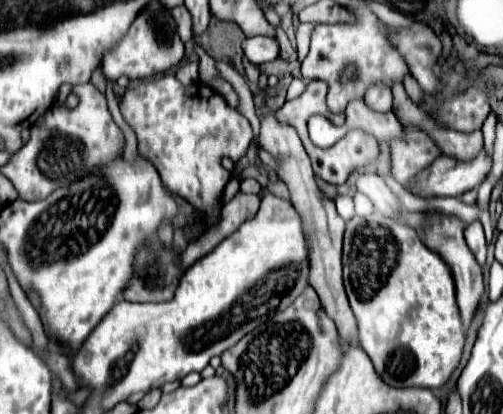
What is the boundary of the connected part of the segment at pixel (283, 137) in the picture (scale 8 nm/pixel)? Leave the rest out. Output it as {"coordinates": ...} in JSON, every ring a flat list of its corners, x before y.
{"coordinates":[[274,113,262,115,260,121,260,135,258,145,272,153,280,161,278,177,288,185,292,193,292,205,302,217,304,223,304,235,306,235,306,247,308,247,308,261,310,261,310,285,316,289,324,311,330,319,334,319,338,333,344,333,344,337,352,337,356,341,356,321,352,317,352,309,348,305,344,285,342,285,342,233,344,233,344,219,336,213,334,201,328,199,314,181,314,171,310,167,310,157,302,147,302,141,292,125,286,125,276,119]]}

